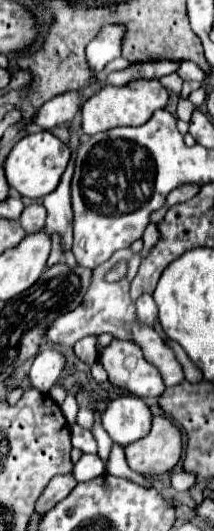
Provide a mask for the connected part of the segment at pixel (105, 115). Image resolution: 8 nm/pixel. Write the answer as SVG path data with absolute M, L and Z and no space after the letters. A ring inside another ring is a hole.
M134 80L128 86L106 86L96 92L86 104L82 104L82 132L98 134L112 130L114 126L142 126L150 120L154 110L164 108L168 102L168 90L158 80Z

